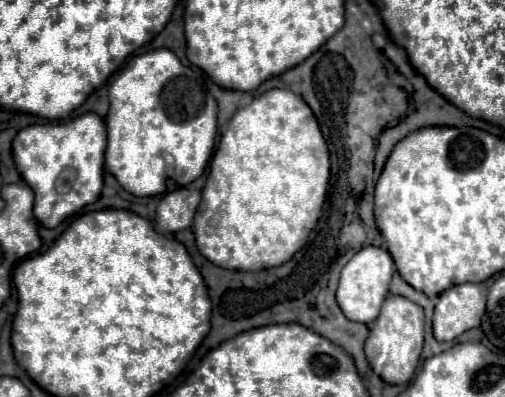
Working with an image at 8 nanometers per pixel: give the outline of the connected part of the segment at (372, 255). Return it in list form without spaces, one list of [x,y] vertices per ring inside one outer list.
[[[364,247],[360,249],[350,261],[348,265],[342,269],[340,275],[340,285],[336,291],[336,301],[342,309],[342,313],[350,319],[350,321],[358,321],[358,323],[372,323],[376,319],[376,315],[380,313],[380,305],[388,295],[388,285],[392,281],[394,275],[394,261],[390,257],[390,253],[382,247]]]

